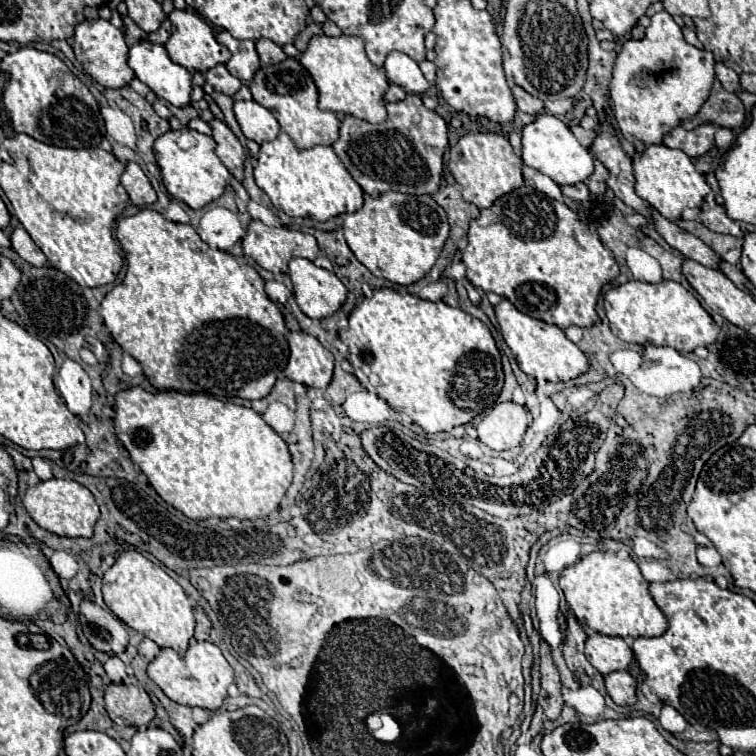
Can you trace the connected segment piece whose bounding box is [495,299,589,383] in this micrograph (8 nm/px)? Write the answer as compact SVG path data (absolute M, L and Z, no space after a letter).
M501 299L501 303L495 307L495 315L501 325L505 343L509 345L511 353L515 355L521 371L525 371L529 377L545 379L551 383L559 383L559 381L567 383L567 381L583 375L589 369L589 361L587 361L585 353L573 341L569 341L559 327L533 319L521 311L517 311L507 299Z

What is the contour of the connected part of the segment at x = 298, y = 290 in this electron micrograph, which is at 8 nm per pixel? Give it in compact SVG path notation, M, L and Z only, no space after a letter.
M291 259L289 277L299 309L311 319L331 317L345 303L347 287L337 275L315 267L307 259Z

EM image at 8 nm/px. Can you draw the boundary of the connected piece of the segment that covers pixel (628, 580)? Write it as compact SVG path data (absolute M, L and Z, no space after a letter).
M603 551L589 553L561 573L559 585L569 607L577 615L577 621L581 625L589 625L597 633L635 639L659 637L667 631L667 619L649 595L649 583L631 557L619 557Z

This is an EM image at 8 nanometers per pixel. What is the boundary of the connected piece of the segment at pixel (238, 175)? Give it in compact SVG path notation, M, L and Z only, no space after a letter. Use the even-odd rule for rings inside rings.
M213 119L211 123L211 129L213 129L213 139L217 141L217 157L223 161L223 165L229 169L229 173L237 179L237 181L243 181L243 161L245 161L245 151L239 143L239 139L231 133L231 129Z

